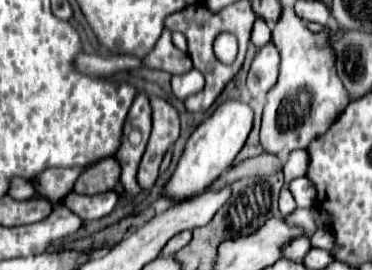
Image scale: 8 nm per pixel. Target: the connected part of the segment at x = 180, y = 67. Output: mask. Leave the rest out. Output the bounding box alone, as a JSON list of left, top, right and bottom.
[142,28,192,74]

